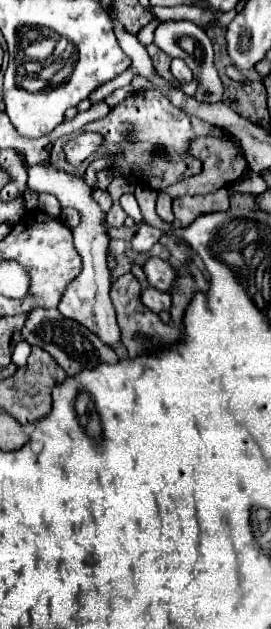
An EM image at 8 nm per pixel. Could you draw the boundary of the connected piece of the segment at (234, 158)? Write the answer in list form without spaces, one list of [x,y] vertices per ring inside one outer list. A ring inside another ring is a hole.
[[[198,137],[192,141],[190,145],[190,153],[198,159],[202,159],[204,167],[202,167],[202,173],[198,173],[196,177],[192,179],[186,179],[182,183],[176,183],[174,187],[166,189],[166,193],[170,193],[172,197],[178,197],[178,195],[206,195],[206,193],[214,193],[216,189],[220,187],[226,187],[226,185],[232,185],[234,181],[238,181],[242,177],[242,173],[246,173],[248,165],[244,165],[244,171],[242,171],[242,149],[238,145],[238,141],[226,141],[226,139],[216,139],[216,137]]]

